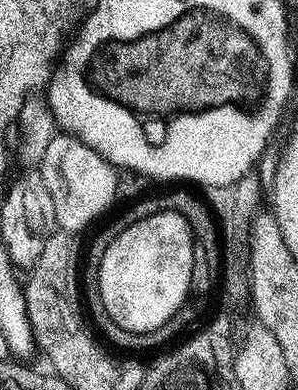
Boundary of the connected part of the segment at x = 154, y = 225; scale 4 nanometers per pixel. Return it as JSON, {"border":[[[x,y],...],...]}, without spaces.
{"border":[[[173,210],[150,213],[140,221],[128,224],[109,243],[99,269],[101,299],[113,323],[123,327],[125,331],[149,333],[160,328],[176,312],[182,310],[185,305],[183,300],[188,300],[191,291],[193,253],[196,248],[189,223],[180,213],[175,213]]]}

